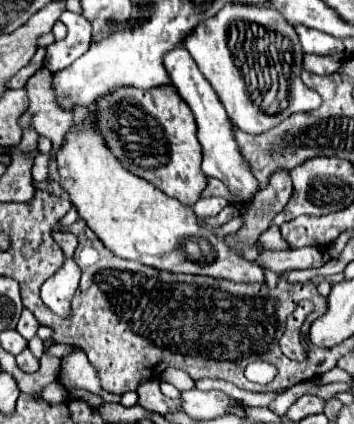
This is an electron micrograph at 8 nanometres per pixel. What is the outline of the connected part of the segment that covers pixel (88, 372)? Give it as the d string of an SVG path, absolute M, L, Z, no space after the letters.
M76 350L72 352L68 358L62 360L62 366L60 366L60 384L68 390L72 388L86 388L90 392L96 392L100 394L106 402L120 402L120 394L112 394L112 392L106 392L102 386L100 386L100 378L96 374L96 368L88 362L86 354Z

